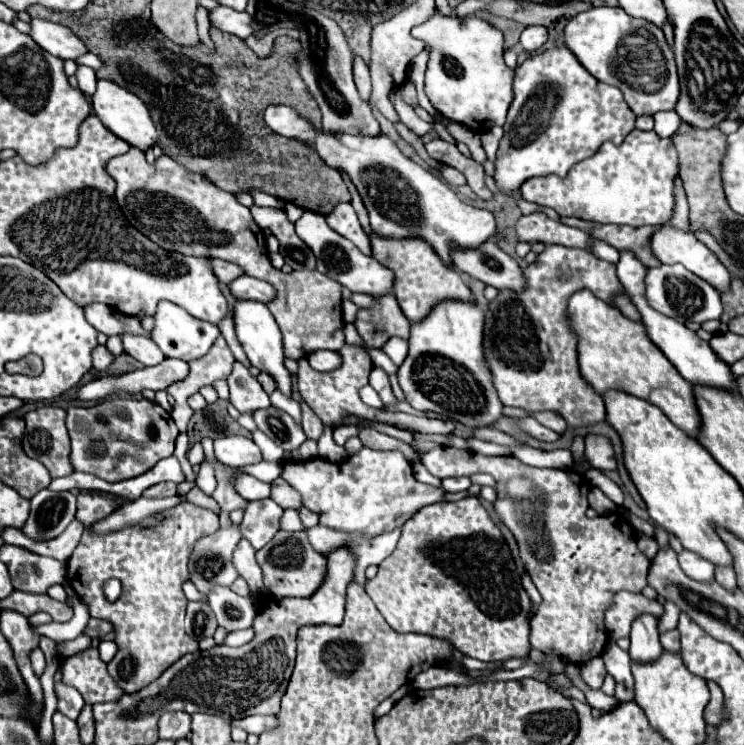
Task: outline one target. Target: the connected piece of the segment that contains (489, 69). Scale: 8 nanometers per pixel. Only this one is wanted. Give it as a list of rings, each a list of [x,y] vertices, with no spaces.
[[[436,12],[428,22],[414,28],[414,38],[420,38],[430,48],[430,60],[424,80],[424,92],[432,106],[448,120],[464,124],[468,130],[476,134],[484,134],[492,126],[504,126],[508,106],[514,98],[512,80],[514,70],[504,64],[504,36],[490,26],[488,22],[472,16],[472,18],[458,18],[458,16],[442,16]]]

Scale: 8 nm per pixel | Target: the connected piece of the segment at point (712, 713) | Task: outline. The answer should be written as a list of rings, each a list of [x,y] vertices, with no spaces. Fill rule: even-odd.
[[[708,682],[708,688],[710,688],[710,702],[704,708],[704,720],[706,720],[706,724],[718,728],[726,718],[724,698],[722,698],[722,690],[714,682]]]

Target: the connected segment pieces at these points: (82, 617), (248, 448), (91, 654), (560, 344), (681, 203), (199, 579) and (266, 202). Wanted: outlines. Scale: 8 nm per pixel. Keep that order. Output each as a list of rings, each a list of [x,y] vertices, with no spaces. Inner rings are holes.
[[[65,581],[63,587],[66,594],[74,600],[74,616],[72,616],[68,622],[62,622],[62,624],[50,622],[40,626],[32,626],[37,634],[40,634],[40,636],[44,634],[44,636],[52,638],[54,642],[64,642],[64,640],[74,640],[74,638],[78,638],[78,636],[84,632],[84,628],[86,628],[86,624],[88,624],[88,620],[90,620],[86,604],[74,594],[74,590],[72,590],[69,582]]]
[[[222,436],[214,440],[216,458],[232,468],[244,468],[248,464],[258,464],[262,460],[260,448],[246,436]]]
[[[96,648],[68,658],[62,664],[62,682],[74,686],[88,704],[114,702],[122,696],[122,690],[108,676],[106,664],[100,660]]]
[[[546,246],[542,254],[538,254],[536,262],[524,268],[526,288],[522,292],[516,290],[500,290],[498,296],[488,304],[486,320],[484,320],[484,354],[494,376],[494,388],[498,390],[498,398],[504,406],[516,406],[526,410],[528,414],[552,410],[558,412],[568,428],[584,428],[604,420],[606,410],[602,396],[596,394],[578,370],[578,354],[576,354],[576,336],[570,332],[570,324],[566,322],[566,302],[568,298],[582,288],[590,288],[598,298],[604,298],[612,304],[612,296],[624,294],[622,284],[616,276],[616,266],[608,264],[594,254],[578,248],[566,246]]]
[[[676,178],[676,210],[670,224],[680,230],[688,230],[688,202],[686,202],[686,194],[682,190],[680,178]]]
[[[232,524],[228,528],[218,528],[214,534],[200,538],[194,544],[188,568],[194,586],[204,596],[208,596],[212,586],[232,586],[232,582],[238,578],[238,572],[232,564],[232,554],[240,540],[240,526]]]
[[[251,190],[250,195],[252,196],[254,203],[260,207],[283,209],[281,202],[269,194],[260,192],[258,190]]]

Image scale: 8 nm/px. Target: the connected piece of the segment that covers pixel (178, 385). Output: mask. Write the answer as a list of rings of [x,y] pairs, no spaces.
[[[220,336],[206,356],[190,362],[190,374],[184,382],[174,382],[166,388],[166,392],[172,394],[176,400],[170,415],[174,418],[179,432],[186,432],[188,422],[194,413],[187,403],[188,398],[196,394],[202,386],[212,384],[220,378],[228,378],[228,374],[232,372],[232,364],[234,356],[226,346],[226,340]]]

